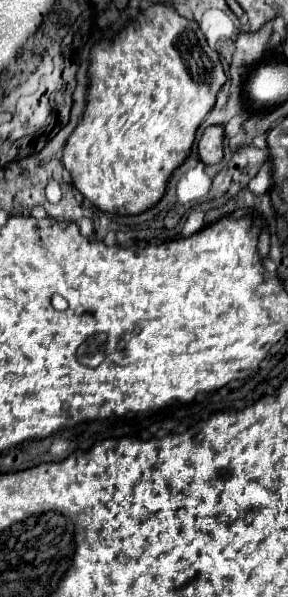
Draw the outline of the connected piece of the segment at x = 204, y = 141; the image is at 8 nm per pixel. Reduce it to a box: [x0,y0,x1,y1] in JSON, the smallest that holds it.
[198,126,222,164]

